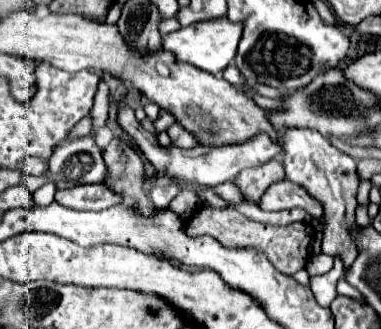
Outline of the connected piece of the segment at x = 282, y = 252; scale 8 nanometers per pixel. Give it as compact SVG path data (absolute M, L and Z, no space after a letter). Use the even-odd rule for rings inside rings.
M228 205L224 209L214 209L214 207L200 207L200 211L186 223L186 233L188 235L212 235L218 239L224 247L254 247L260 249L268 255L272 265L284 273L292 275L298 269L304 269L308 263L308 247L312 241L314 229L308 223L292 223L286 227L274 227L274 225L264 225L246 219L242 213L236 211L236 207Z

